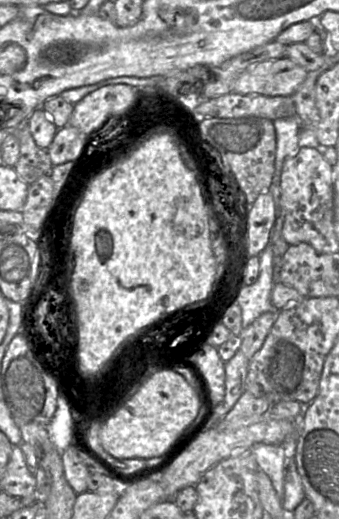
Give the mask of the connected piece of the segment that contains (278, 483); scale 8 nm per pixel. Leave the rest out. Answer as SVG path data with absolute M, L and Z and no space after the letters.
M256 444L252 453L260 470L265 472L279 498L284 493L285 466L288 460L288 451L284 445Z

